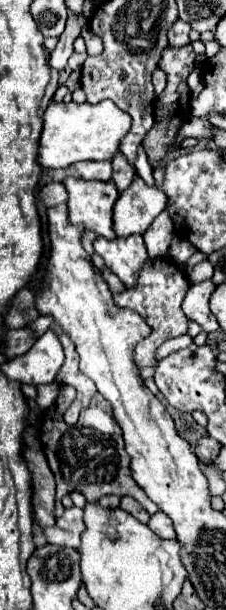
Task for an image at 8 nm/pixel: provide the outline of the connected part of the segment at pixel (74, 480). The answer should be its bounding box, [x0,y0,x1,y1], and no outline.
[41,386,159,514]

